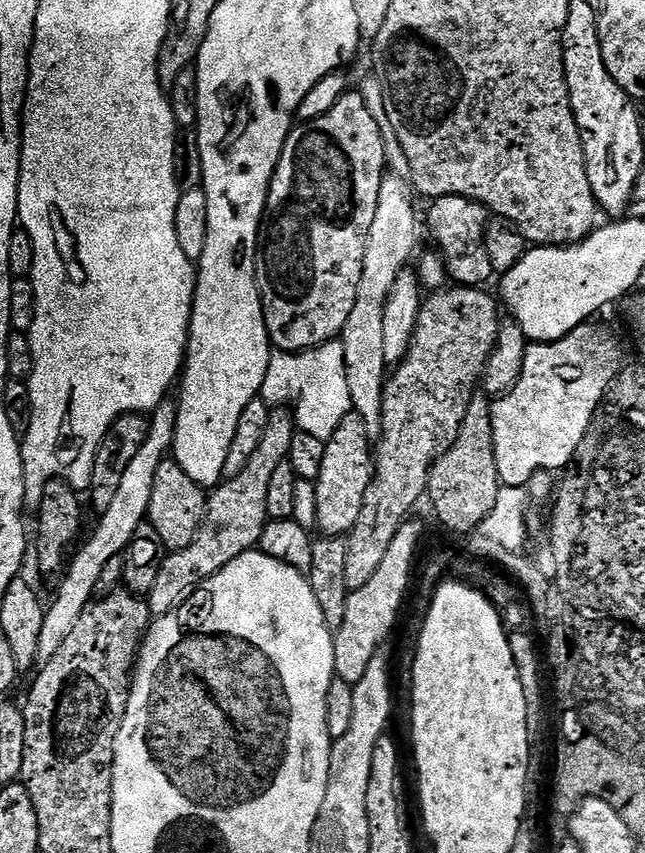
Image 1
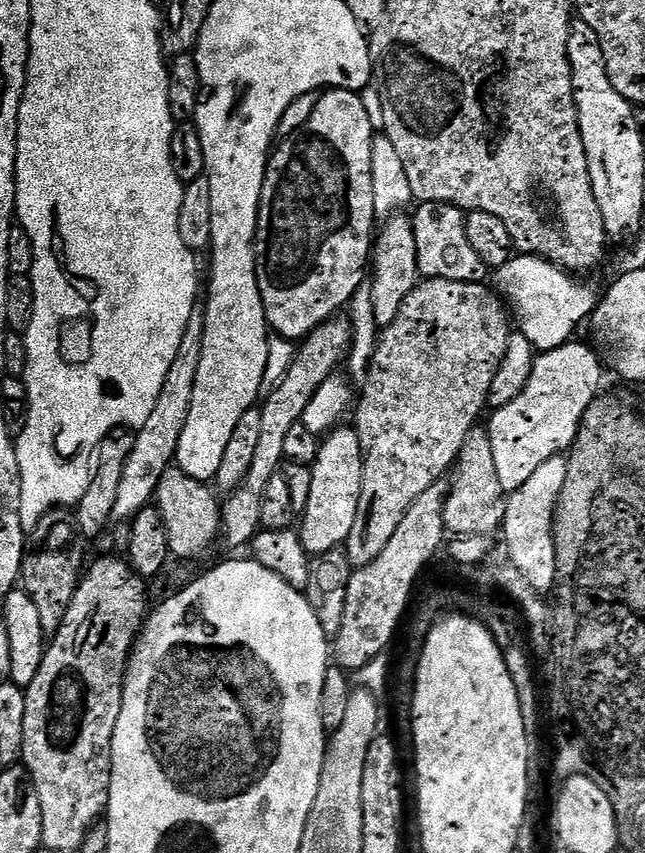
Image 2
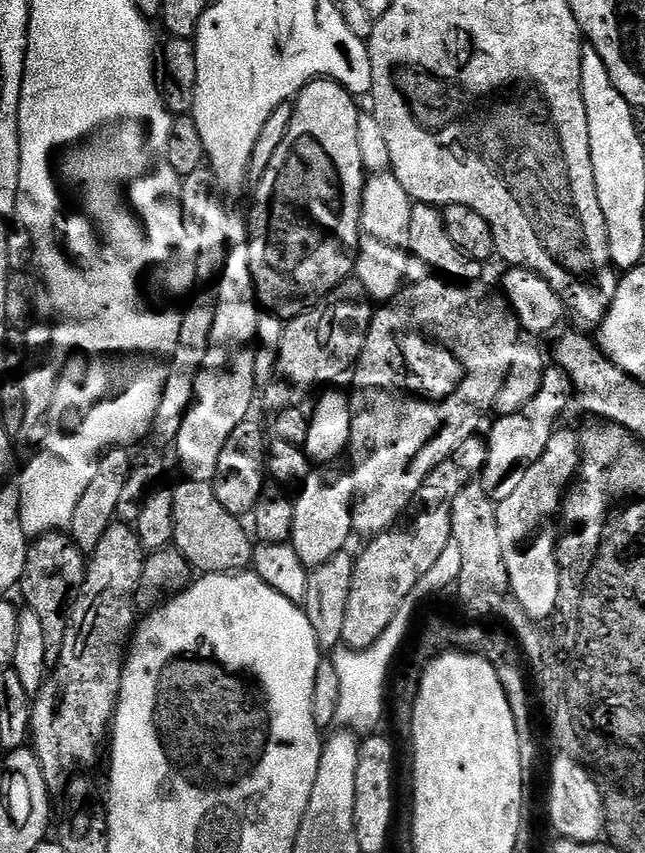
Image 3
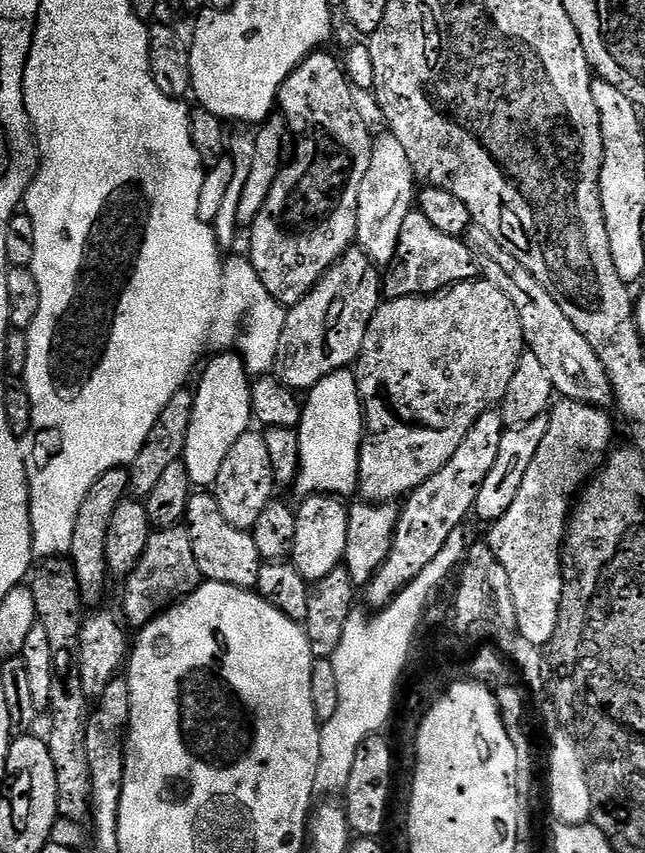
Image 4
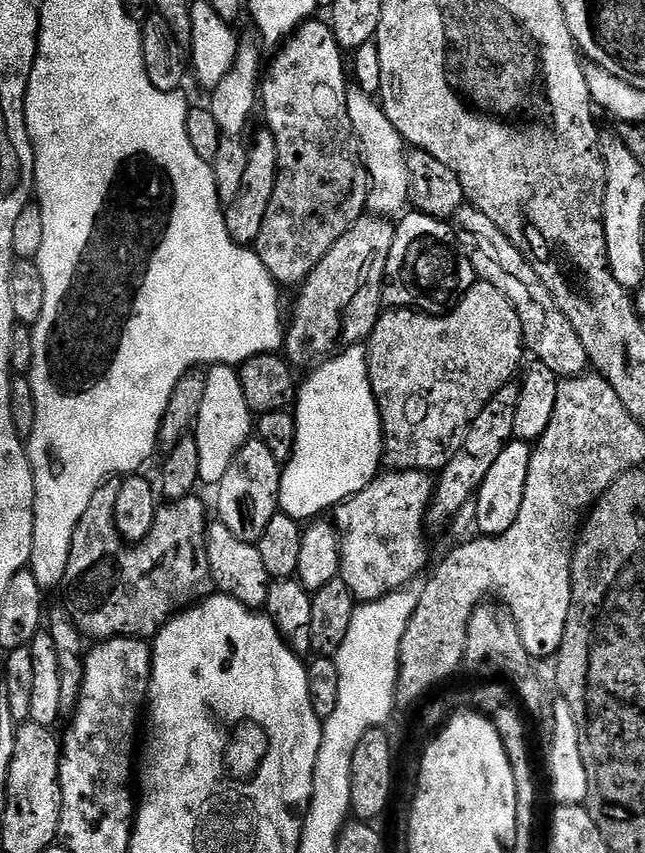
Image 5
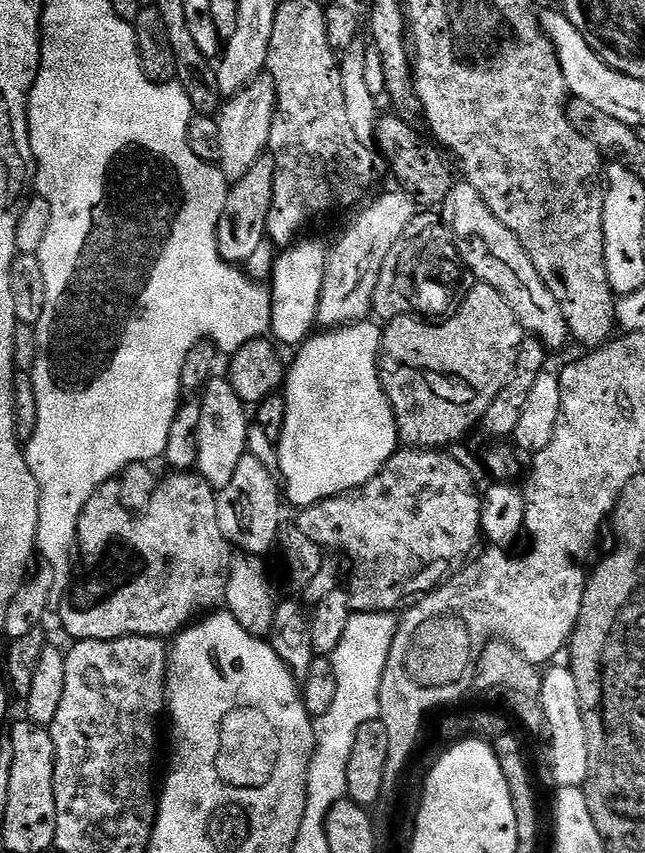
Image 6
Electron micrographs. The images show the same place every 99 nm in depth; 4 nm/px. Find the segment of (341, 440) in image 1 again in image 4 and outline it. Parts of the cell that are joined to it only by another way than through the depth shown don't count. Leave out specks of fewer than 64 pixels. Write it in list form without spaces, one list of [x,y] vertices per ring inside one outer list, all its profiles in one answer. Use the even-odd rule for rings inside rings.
[[[317,494],[305,496],[299,501],[296,513],[296,530],[294,533],[294,550],[290,562],[302,574],[302,578],[315,582],[326,578],[330,570],[344,564],[346,538],[348,537],[348,508],[343,499]]]

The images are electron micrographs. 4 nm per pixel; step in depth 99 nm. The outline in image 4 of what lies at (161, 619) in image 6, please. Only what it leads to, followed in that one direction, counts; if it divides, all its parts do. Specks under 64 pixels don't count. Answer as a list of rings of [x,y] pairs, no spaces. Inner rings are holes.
[[[115,468],[94,486],[90,486],[90,494],[86,494],[86,502],[82,502],[82,510],[78,510],[78,522],[74,522],[74,542],[70,559],[72,569],[76,572],[76,578],[80,583],[80,599],[85,605],[96,604],[104,596],[104,583],[110,580],[108,563],[106,562],[106,534],[110,514],[114,514],[114,506],[118,506],[120,500],[125,499],[129,491],[129,473],[124,468]],[[175,526],[153,531],[138,566],[123,581],[124,612],[122,616],[129,625],[149,624],[155,616],[196,591],[202,583],[198,562],[194,562],[194,546],[190,546],[187,528]]]

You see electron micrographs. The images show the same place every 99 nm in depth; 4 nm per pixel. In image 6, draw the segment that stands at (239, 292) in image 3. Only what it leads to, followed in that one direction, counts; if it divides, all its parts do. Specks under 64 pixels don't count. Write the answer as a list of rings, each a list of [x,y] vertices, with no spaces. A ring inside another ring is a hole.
[[[212,378],[205,384],[200,404],[201,426],[197,432],[199,452],[195,467],[211,488],[219,490],[230,482],[230,478],[234,478],[238,462],[246,455],[250,420],[244,417],[246,406],[234,394],[234,386],[230,386],[227,378]]]

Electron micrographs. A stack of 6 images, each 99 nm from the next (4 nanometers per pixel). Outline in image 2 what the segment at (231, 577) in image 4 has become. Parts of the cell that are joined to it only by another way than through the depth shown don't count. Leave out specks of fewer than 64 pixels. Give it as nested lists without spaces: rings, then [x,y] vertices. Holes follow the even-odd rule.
[[[175,466],[168,468],[166,474],[162,474],[162,482],[158,482],[154,504],[161,514],[173,557],[177,556],[180,560],[196,560],[215,546],[216,539],[221,539],[222,504],[219,499],[216,501],[215,495],[217,496],[217,493],[205,481],[190,478],[190,474]]]

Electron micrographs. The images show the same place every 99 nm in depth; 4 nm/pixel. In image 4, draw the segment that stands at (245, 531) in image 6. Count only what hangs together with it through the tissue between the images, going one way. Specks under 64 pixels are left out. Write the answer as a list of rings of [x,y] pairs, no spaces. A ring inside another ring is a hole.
[[[263,431],[244,432],[242,438],[238,438],[234,446],[230,446],[230,454],[226,454],[214,485],[214,495],[222,518],[226,518],[226,522],[230,522],[230,526],[235,528],[252,529],[254,522],[258,522],[258,517],[262,515],[262,510],[266,510],[266,506],[273,500],[272,488],[276,487]]]

